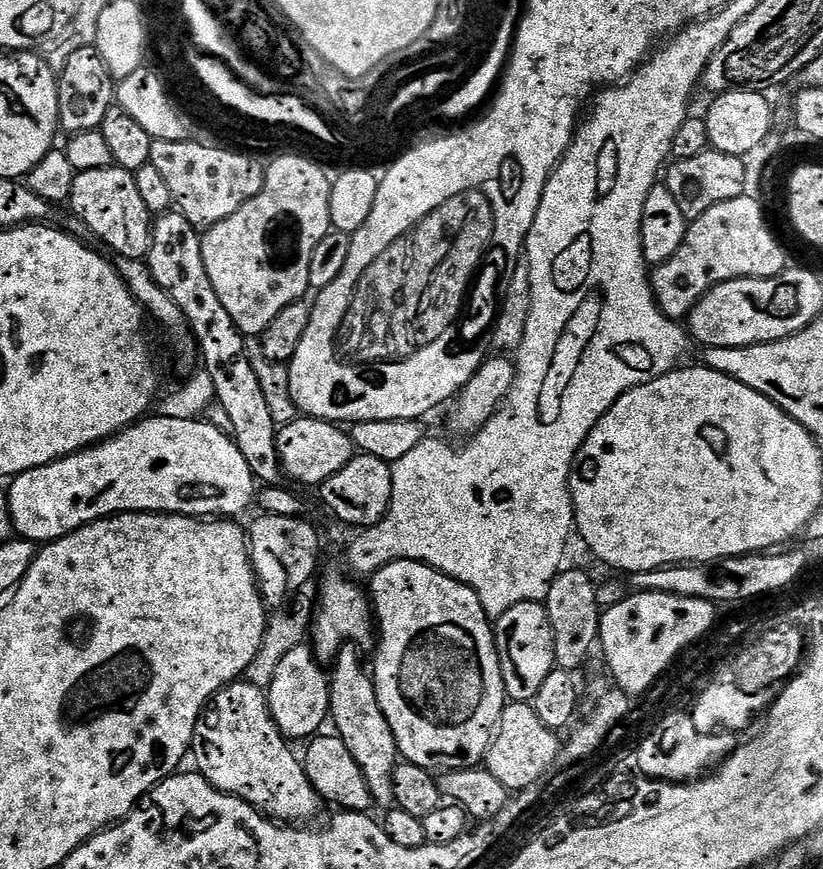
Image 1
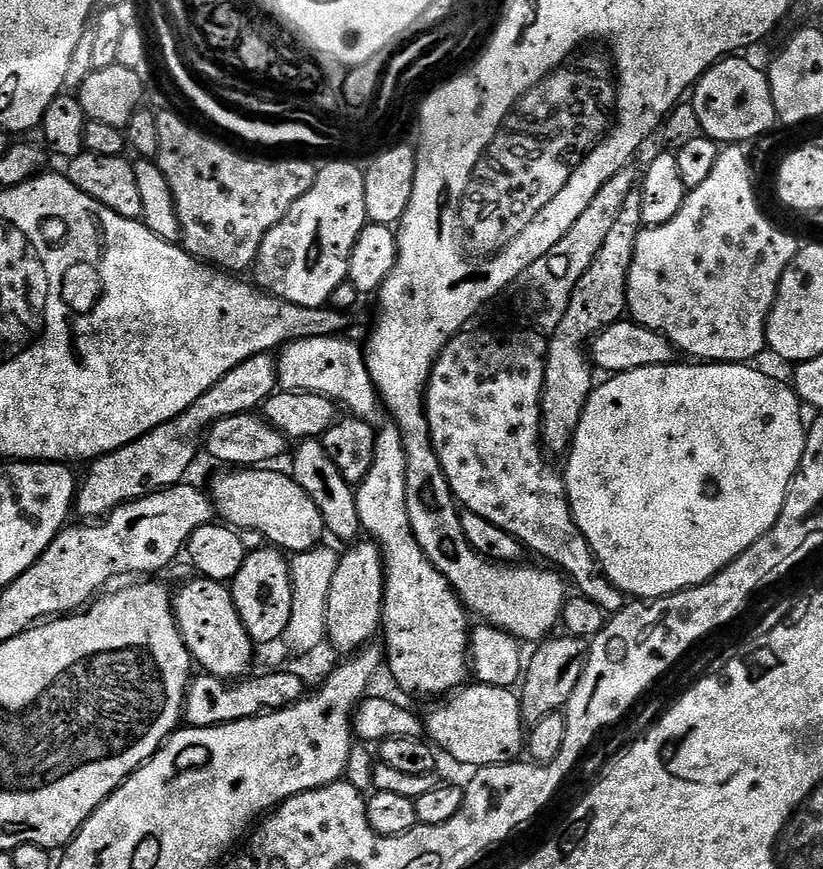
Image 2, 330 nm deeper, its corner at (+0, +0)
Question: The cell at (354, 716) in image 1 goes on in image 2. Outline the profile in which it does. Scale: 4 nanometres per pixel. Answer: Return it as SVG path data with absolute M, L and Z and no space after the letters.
M319 439L299 441L295 448L291 453L290 475L294 482L298 482L298 486L302 486L302 490L306 490L306 494L310 494L314 506L318 508L318 514L322 514L325 533L336 540L355 541L359 537L356 535L361 535L362 529L353 485L348 484L346 478L339 473L335 458L326 452Z

